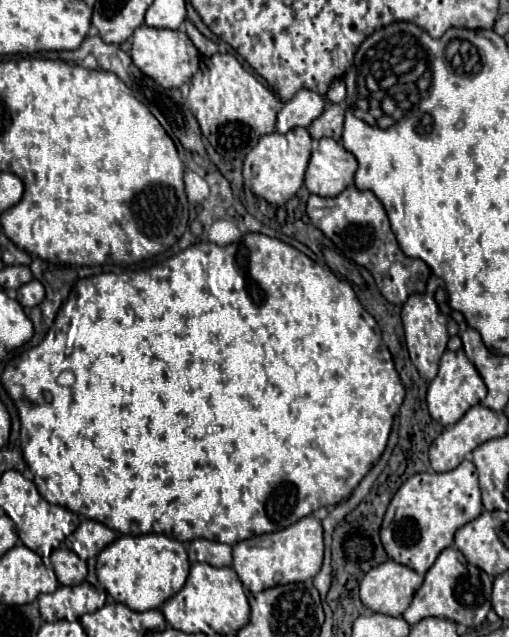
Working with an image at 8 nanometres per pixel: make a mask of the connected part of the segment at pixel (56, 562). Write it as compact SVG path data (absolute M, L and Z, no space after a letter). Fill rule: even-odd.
M54 550L50 556L56 578L62 586L76 586L86 580L86 562L80 560L72 550Z

